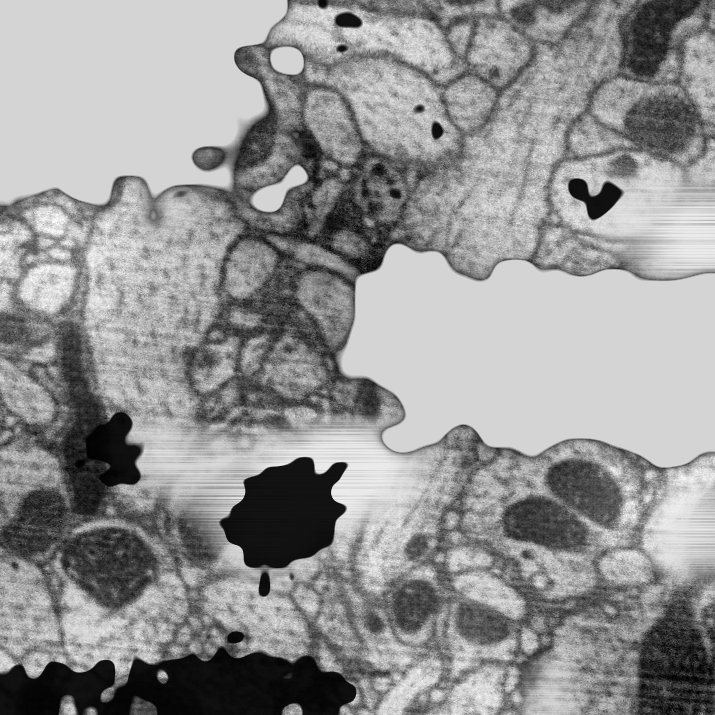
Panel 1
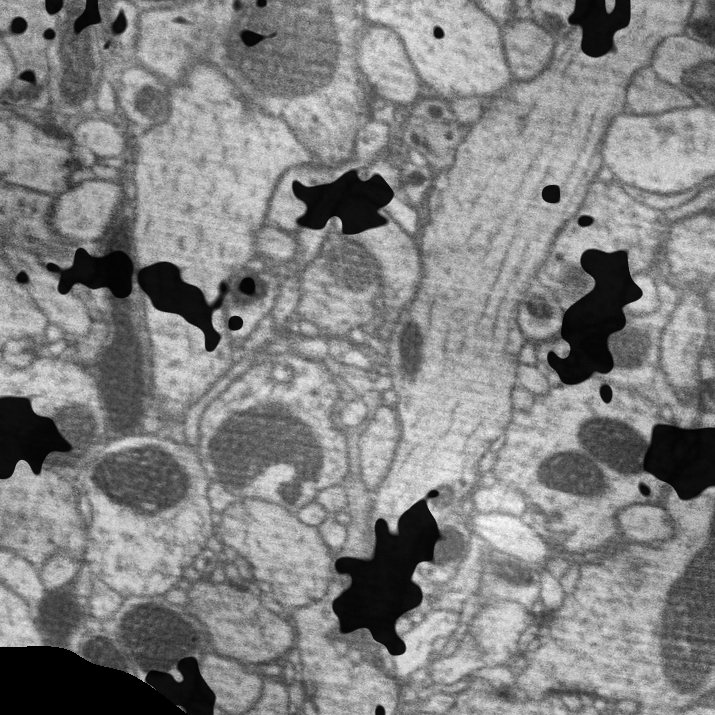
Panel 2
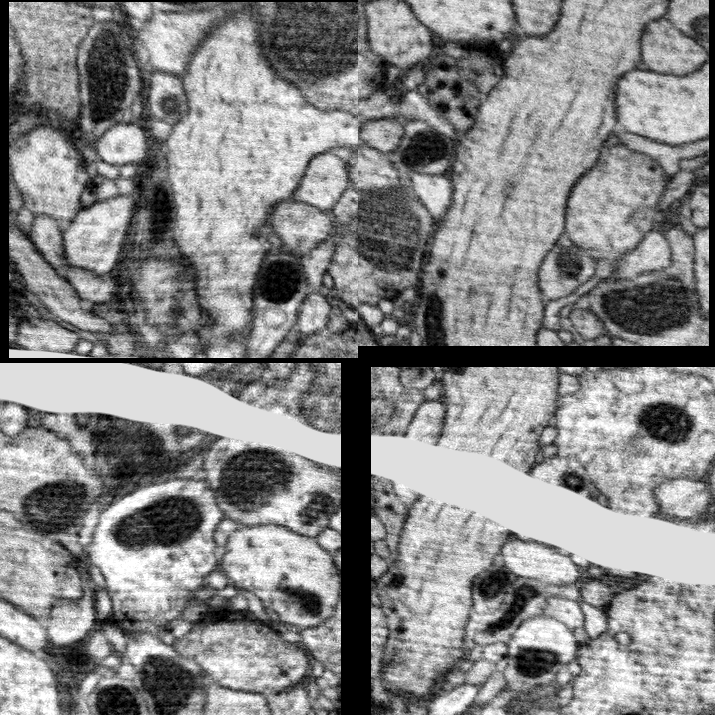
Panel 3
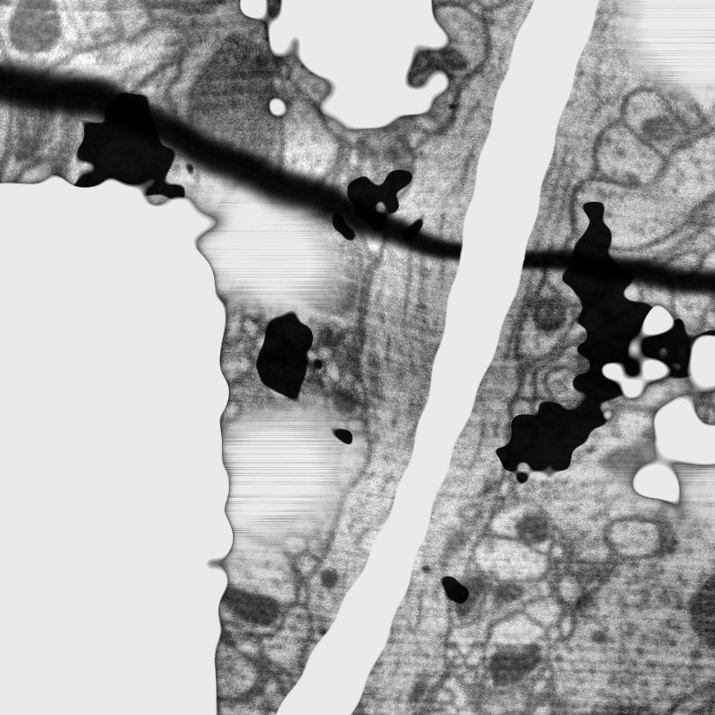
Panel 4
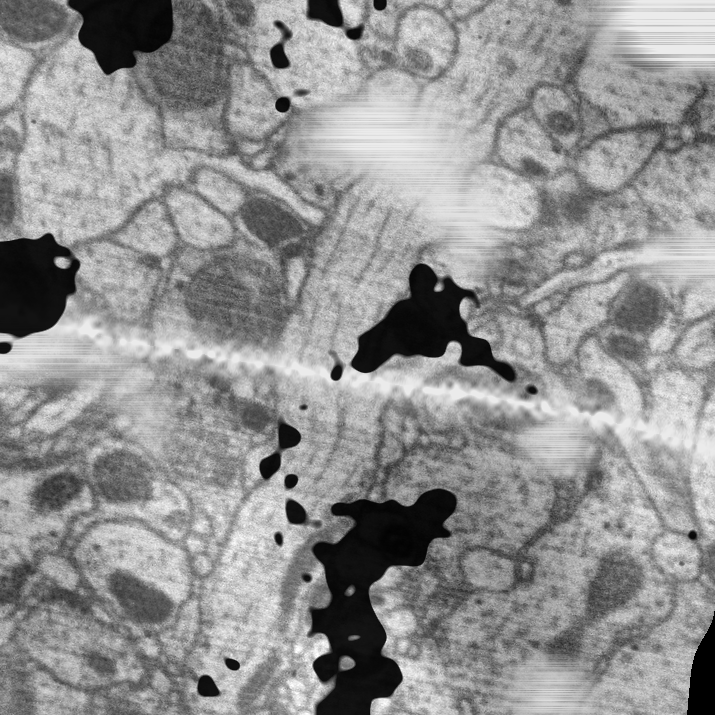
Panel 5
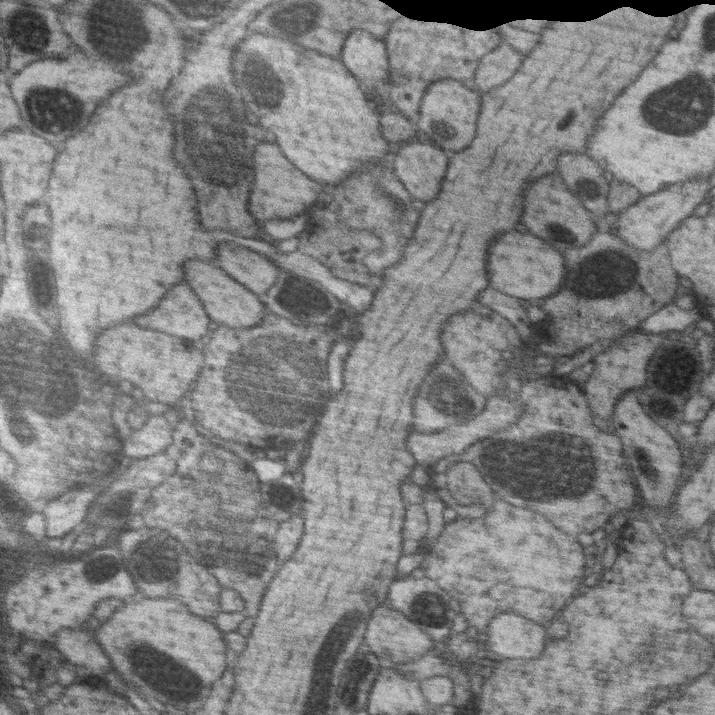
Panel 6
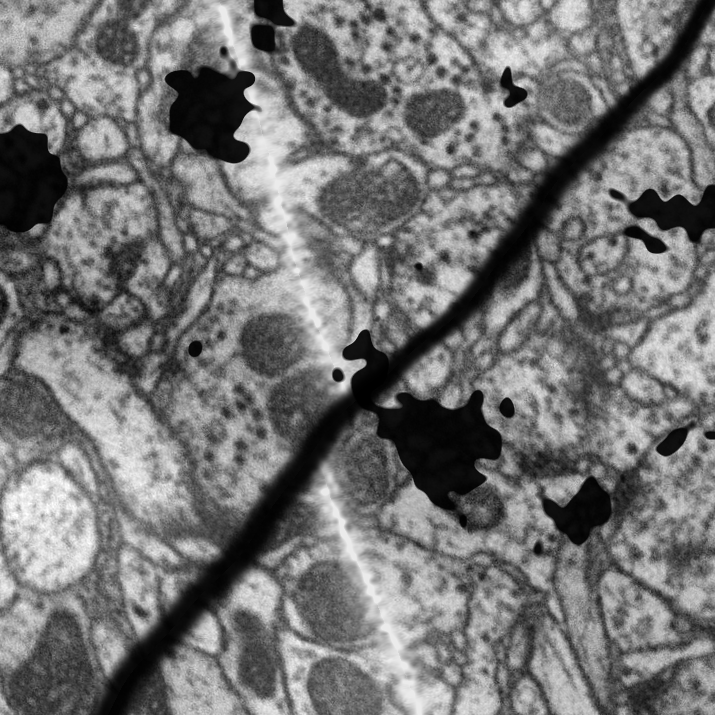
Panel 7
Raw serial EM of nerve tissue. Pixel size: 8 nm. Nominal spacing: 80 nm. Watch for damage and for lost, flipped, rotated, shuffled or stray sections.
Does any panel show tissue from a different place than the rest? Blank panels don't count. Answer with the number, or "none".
7

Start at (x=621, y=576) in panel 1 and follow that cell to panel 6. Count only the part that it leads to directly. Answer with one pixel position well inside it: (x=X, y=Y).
(x=511, y=637)

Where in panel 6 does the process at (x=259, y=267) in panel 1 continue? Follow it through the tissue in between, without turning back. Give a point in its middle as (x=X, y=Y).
(x=182, y=315)

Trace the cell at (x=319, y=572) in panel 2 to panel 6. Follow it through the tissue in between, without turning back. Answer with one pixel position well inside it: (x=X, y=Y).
(x=157, y=644)

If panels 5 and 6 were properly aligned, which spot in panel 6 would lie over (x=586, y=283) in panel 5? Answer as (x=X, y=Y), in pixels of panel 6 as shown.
(x=624, y=351)

